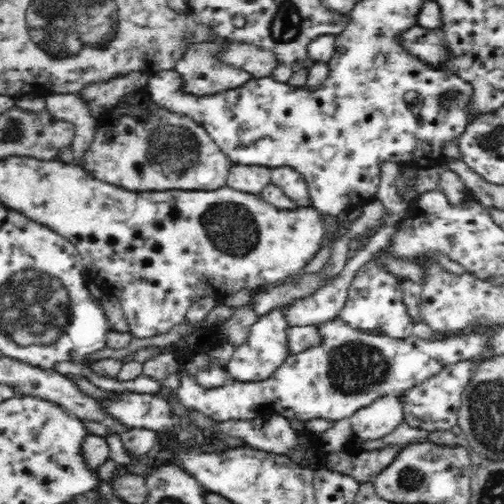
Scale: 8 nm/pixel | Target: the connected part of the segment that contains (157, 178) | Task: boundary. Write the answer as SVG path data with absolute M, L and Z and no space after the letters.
M126 99L119 100L116 105L110 109L101 109L99 113L98 123L95 126L94 142L86 154L86 166L84 170L89 170L96 178L101 179L109 184L126 188L127 190L166 190L166 188L178 188L180 190L216 190L220 186L226 186L226 176L234 164L228 160L226 153L220 152L220 147L214 142L210 133L206 131L200 124L192 121L183 115L168 113L164 108L156 104L133 106Z

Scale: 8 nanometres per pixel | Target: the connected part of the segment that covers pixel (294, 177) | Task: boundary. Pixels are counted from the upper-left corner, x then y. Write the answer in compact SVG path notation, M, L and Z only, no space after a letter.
M290 167L271 169L272 184L280 186L294 207L310 207L311 197L309 187L302 175Z

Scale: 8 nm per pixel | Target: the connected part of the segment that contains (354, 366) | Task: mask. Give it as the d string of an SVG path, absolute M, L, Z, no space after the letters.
M340 318L322 322L322 344L307 348L300 353L292 354L275 371L262 382L244 382L230 375L217 387L206 389L197 383L195 375L179 368L176 372L178 386L176 396L180 404L188 411L196 411L212 417L219 423L226 421L254 420L254 418L277 414L288 422L308 422L322 419L336 422L352 416L357 410L370 406L372 402L382 397L402 400L408 390L420 386L427 378L439 373L444 366L468 358L477 353L487 339L481 334L458 335L442 340L422 340L412 335L408 338L392 338L370 330L357 330L347 326Z

